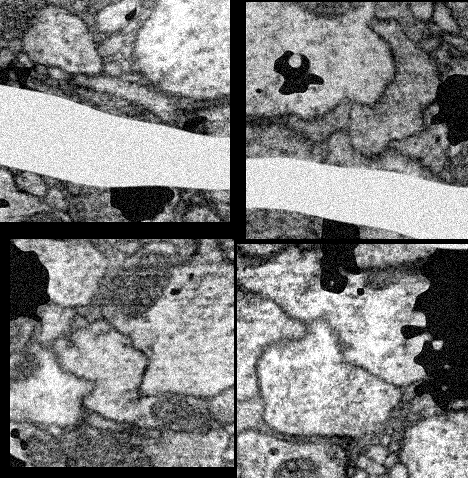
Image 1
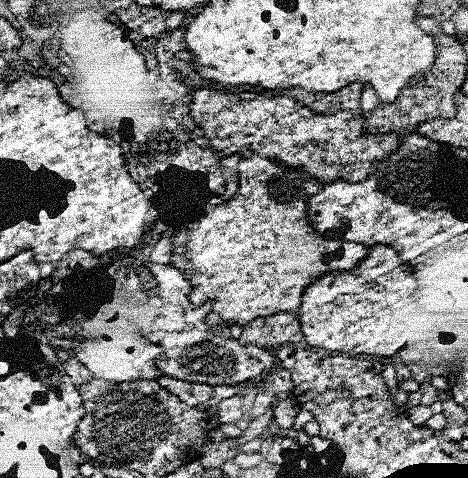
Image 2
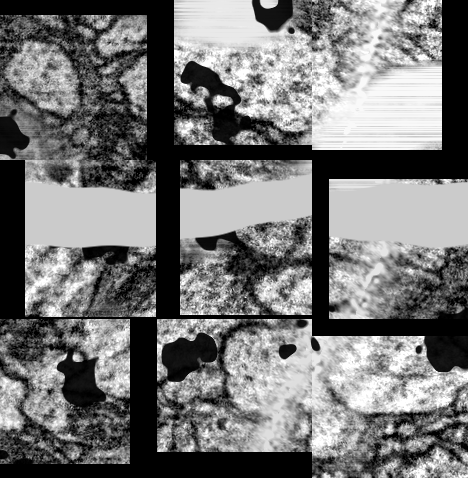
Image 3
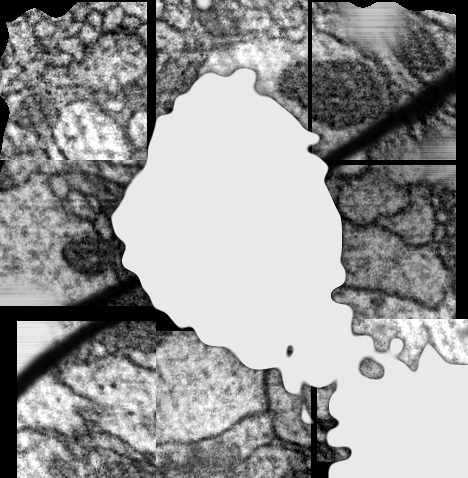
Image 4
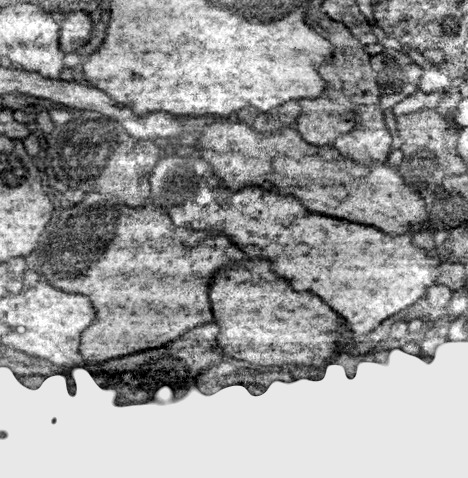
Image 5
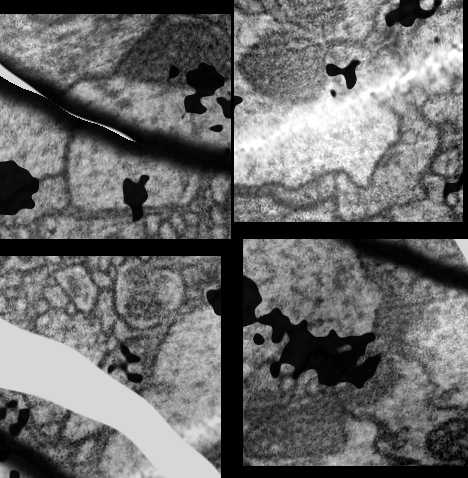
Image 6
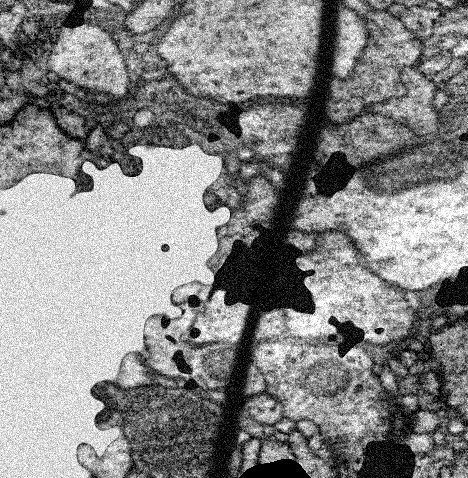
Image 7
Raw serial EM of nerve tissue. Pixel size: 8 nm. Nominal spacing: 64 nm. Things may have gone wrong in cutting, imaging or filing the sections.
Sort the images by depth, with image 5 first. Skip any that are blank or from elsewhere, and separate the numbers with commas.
5, 4, 1, 7, 3, 6, 2

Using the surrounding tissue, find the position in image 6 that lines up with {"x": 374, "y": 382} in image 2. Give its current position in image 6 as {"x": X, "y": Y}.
{"x": 149, "y": 234}

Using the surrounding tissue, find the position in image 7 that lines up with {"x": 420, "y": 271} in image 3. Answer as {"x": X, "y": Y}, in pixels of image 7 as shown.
{"x": 422, "y": 136}

